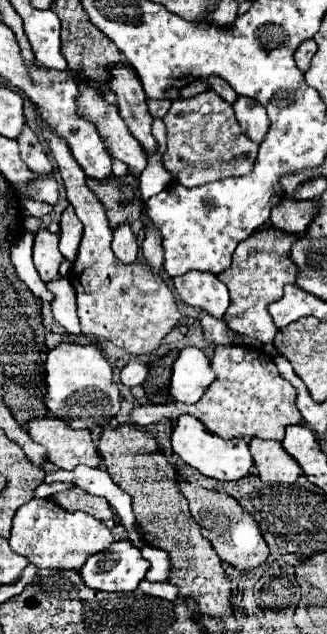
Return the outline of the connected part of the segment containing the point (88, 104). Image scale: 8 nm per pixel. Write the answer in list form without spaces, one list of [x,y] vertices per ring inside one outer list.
[[[83,81],[79,83],[77,113],[79,113],[81,117],[85,117],[87,121],[93,121],[93,123],[95,123],[95,127],[97,127],[97,131],[99,131],[99,135],[101,135],[101,139],[103,139],[103,143],[105,143],[105,147],[107,147],[107,151],[109,151],[109,155],[111,155],[113,159],[119,159],[119,161],[127,163],[127,165],[129,165],[131,169],[135,169],[135,171],[143,171],[143,169],[145,169],[145,165],[147,165],[147,155],[145,155],[143,147],[137,145],[135,137],[129,133],[129,129],[127,129],[127,125],[123,123],[117,107],[111,105],[111,103],[107,103],[105,97],[103,97],[103,93],[101,93],[95,85],[83,83]]]

